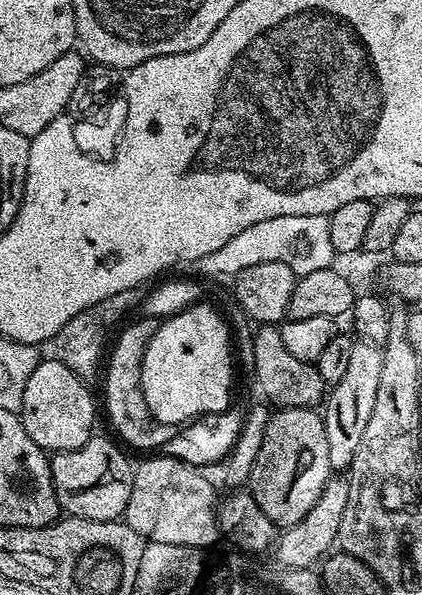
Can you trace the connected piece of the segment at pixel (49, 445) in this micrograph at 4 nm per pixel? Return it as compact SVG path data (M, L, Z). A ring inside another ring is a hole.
M59 359L41 360L39 365L34 367L34 375L26 379L26 392L22 394L22 407L18 410L18 416L21 423L26 427L26 435L38 443L38 447L52 453L61 453L62 451L74 451L82 447L90 438L94 436L92 429L96 425L96 409L98 413L98 401L92 398L92 393L87 384L80 380L70 367L66 367Z

